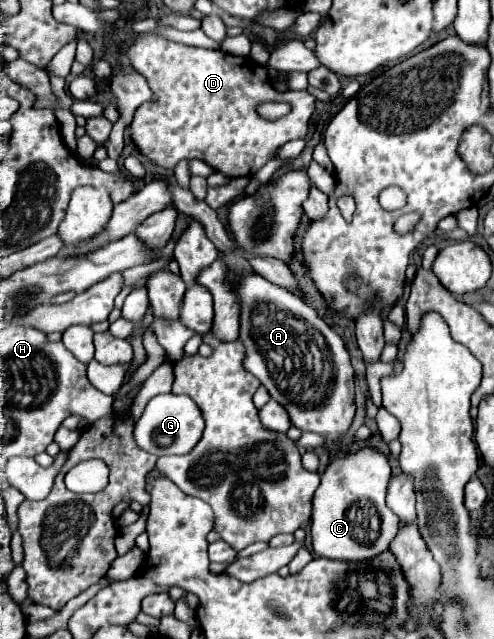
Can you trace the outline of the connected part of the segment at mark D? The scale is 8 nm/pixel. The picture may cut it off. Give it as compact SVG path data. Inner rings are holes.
M140 35L138 41L128 49L128 59L132 61L134 69L146 77L152 93L156 95L156 101L142 103L136 109L130 123L130 139L144 157L162 169L172 171L182 159L200 159L226 177L252 177L276 155L284 143L304 139L308 133L316 99L308 91L278 91L272 87L266 67L256 65L256 61L250 57L236 57L220 49L212 51L188 47L160 35ZM264 101L292 103L292 113L278 121L266 121L256 113L256 105Z

